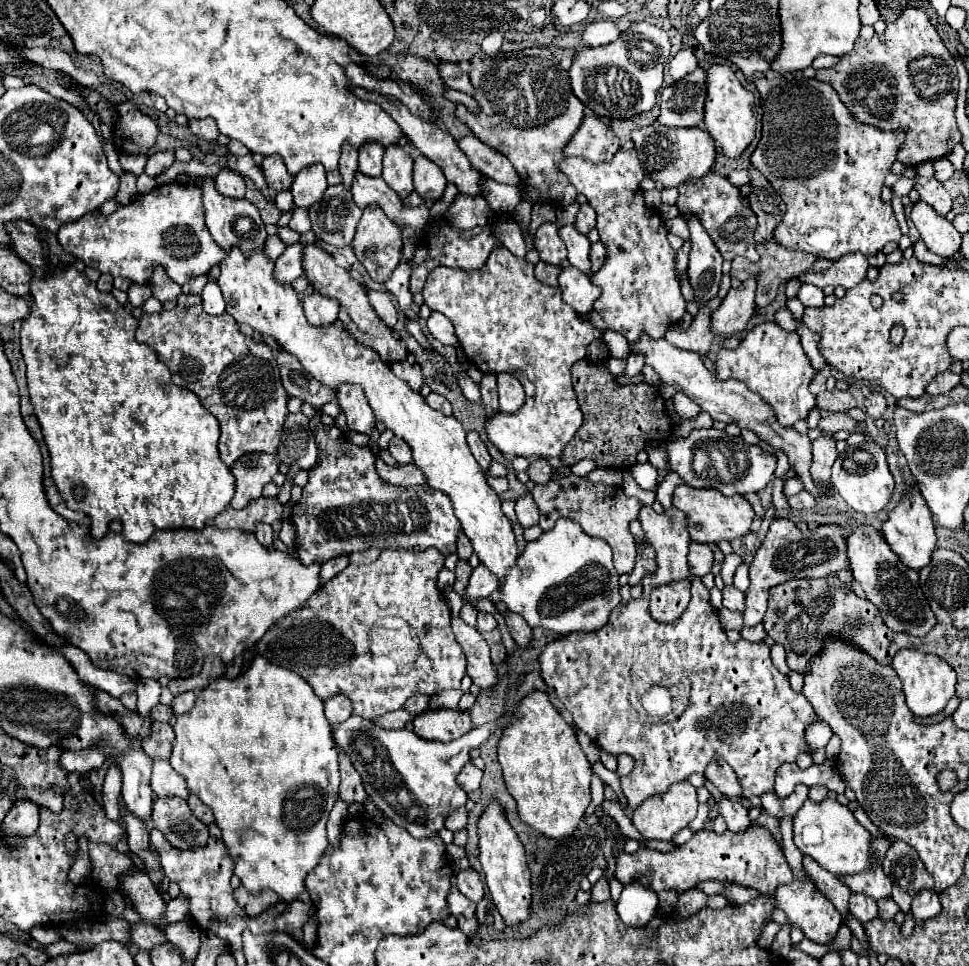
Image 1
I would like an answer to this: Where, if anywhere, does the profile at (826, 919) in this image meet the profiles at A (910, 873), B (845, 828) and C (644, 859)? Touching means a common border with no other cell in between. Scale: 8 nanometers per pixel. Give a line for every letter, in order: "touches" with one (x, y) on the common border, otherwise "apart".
A: apart
B: touches (793, 838)
C: touches (790, 867)

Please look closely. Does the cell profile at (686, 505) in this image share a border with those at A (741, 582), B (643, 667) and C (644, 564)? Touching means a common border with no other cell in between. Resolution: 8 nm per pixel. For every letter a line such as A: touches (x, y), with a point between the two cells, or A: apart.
A: apart
B: touches (686, 519)
C: apart

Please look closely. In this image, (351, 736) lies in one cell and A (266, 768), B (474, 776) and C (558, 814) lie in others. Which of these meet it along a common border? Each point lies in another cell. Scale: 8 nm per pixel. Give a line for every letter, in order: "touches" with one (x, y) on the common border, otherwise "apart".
A: touches (333, 740)
B: touches (458, 774)
C: touches (508, 724)

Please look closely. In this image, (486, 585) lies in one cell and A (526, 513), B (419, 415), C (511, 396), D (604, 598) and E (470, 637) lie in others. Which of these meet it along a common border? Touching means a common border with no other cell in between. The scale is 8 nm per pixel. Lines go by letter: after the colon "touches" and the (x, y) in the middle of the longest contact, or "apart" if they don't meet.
A: apart
B: touches (491, 572)
C: apart
D: touches (492, 591)
E: apart

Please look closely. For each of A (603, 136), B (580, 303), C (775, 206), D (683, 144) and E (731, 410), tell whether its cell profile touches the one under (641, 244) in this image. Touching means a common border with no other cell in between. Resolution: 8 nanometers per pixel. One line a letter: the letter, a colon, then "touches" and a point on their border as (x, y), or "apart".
A: touches (593, 161)
B: touches (598, 289)
C: apart
D: touches (640, 162)
E: touches (647, 337)

